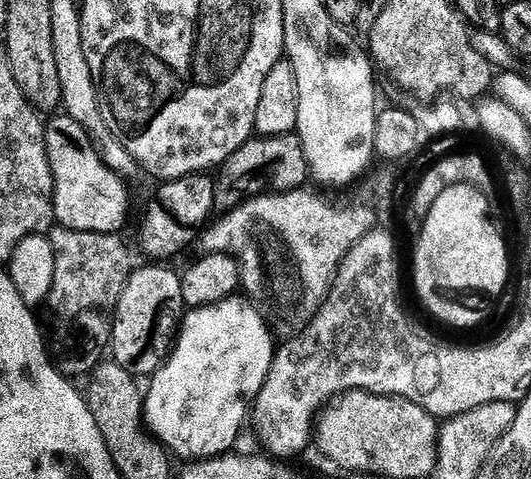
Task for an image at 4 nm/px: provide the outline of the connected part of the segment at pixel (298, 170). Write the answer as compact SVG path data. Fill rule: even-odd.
M296 135L250 138L238 152L231 154L231 158L220 165L221 176L216 177L218 205L228 210L243 200L262 195L268 189L265 187L273 176L273 168L277 168L278 193L296 192L306 187L305 179L308 181L311 173L305 150Z

